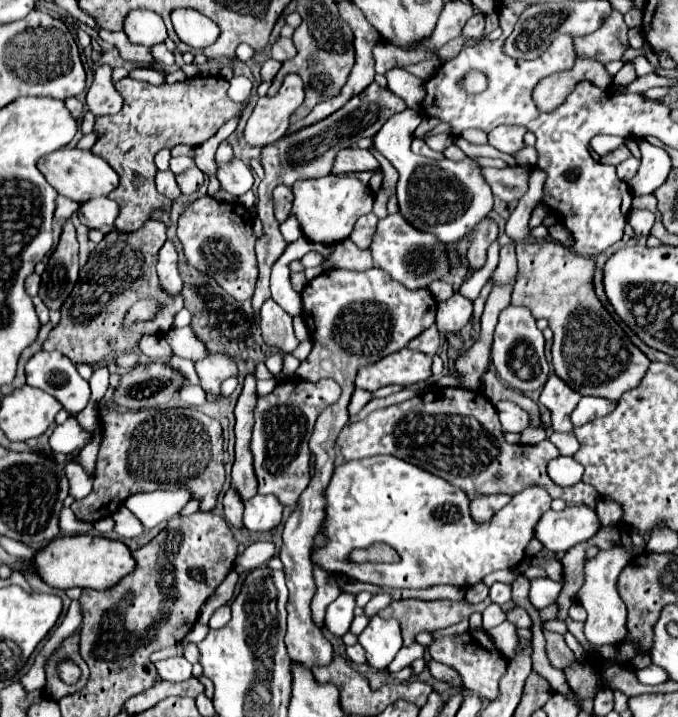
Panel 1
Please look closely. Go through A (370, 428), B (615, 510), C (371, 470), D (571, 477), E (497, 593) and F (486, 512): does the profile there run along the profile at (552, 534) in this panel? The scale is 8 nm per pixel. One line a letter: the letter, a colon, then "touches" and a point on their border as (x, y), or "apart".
A: touches (582, 505)
B: touches (598, 518)
C: touches (538, 520)
D: apart
E: apart
F: apart

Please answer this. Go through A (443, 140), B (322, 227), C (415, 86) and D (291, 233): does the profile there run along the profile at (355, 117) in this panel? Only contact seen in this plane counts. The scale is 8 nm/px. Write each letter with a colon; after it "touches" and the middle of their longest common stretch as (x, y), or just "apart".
A: apart
B: touches (310, 178)
C: touches (397, 95)
D: touches (282, 234)

